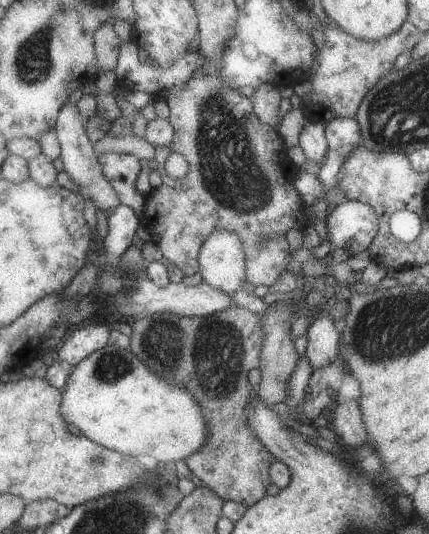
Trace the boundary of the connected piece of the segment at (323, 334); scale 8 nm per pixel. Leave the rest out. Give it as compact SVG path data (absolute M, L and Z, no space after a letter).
M322 317L315 318L307 328L306 331L307 345L303 353L303 357L308 360L310 368L312 370L318 370L318 368L324 368L328 364L332 364L334 360L338 359L341 356L338 352L340 347L340 335L336 331L336 328L332 325L332 318Z

